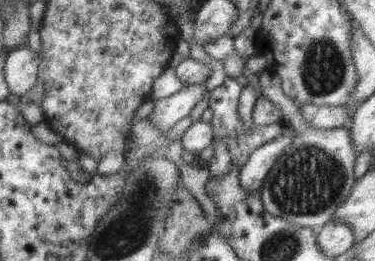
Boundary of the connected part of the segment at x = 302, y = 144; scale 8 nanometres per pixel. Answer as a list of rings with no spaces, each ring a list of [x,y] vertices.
[[[266,69],[257,76],[259,92],[271,100],[288,120],[294,130],[291,144],[280,152],[260,186],[260,201],[271,216],[282,218],[297,226],[311,228],[316,235],[321,227],[331,220],[339,203],[343,202],[355,184],[353,163],[356,155],[352,151],[350,132],[347,127],[316,129],[302,121],[297,114],[297,103],[283,92],[280,78]]]

